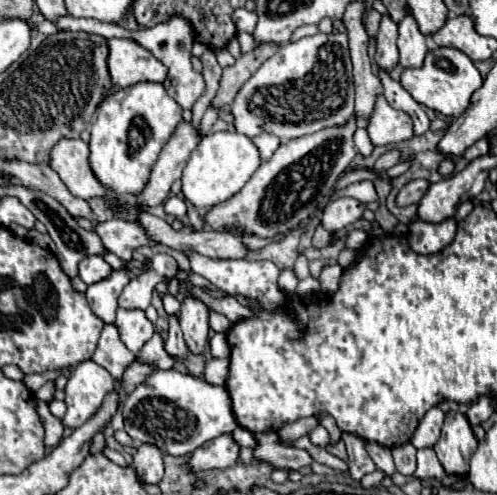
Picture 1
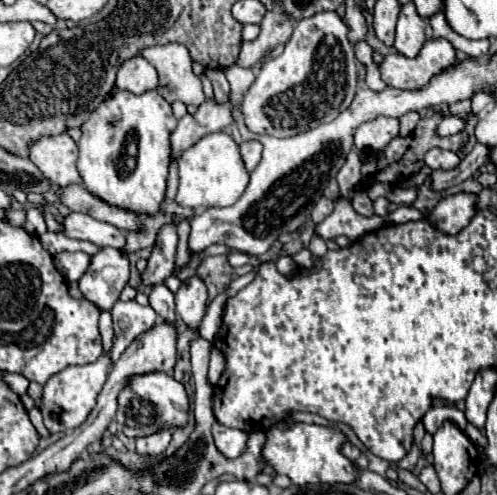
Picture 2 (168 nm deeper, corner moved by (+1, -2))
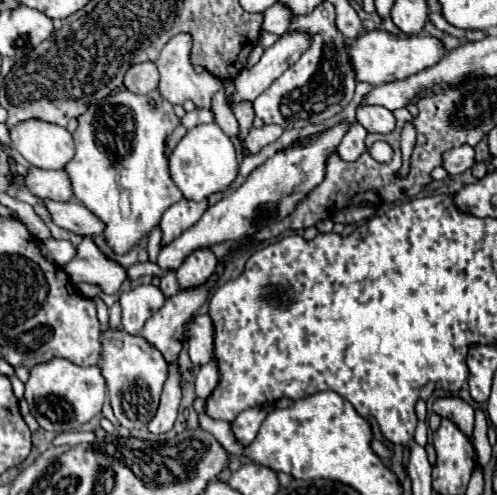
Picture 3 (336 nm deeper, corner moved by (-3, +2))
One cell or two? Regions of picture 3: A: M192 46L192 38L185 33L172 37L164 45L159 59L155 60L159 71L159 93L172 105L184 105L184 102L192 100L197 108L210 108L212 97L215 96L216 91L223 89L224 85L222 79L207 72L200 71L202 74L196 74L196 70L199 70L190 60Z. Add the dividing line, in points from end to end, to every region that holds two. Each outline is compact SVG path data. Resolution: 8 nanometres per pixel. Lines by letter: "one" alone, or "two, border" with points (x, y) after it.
A: one

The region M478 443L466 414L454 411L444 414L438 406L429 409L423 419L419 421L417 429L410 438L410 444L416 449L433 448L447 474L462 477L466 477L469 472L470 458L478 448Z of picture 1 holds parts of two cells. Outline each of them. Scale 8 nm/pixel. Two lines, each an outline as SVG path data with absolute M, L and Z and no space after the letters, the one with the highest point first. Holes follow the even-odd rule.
M438 406L429 409L419 421L417 429L410 438L410 444L416 449L432 448L441 436L445 415Z
M451 411L445 415L441 436L432 448L447 474L466 477L478 443L466 414Z

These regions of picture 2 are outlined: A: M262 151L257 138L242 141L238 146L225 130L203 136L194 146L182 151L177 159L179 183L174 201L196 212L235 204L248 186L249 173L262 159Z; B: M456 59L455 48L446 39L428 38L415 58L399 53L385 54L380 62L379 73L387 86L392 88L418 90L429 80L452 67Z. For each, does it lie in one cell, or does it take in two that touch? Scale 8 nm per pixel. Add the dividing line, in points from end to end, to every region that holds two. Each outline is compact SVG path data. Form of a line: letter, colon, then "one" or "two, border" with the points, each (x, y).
A: two, border (239, 146), (241, 160), (248, 173)
B: one

